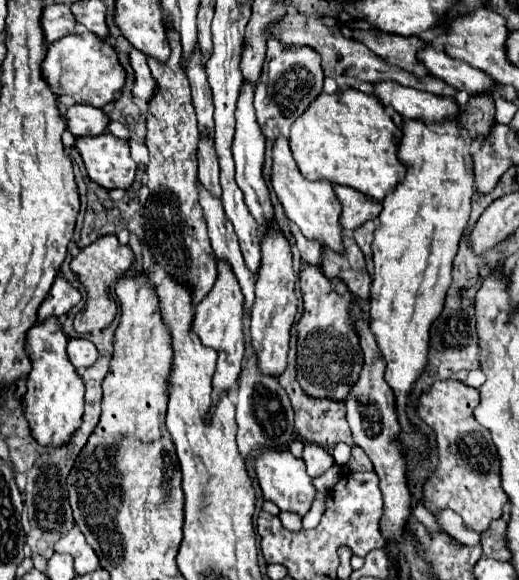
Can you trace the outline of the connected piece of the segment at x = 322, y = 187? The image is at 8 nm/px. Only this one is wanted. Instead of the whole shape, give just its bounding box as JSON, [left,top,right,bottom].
[272,138,342,252]

